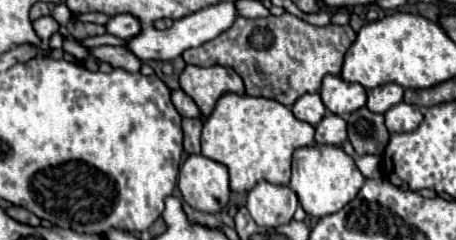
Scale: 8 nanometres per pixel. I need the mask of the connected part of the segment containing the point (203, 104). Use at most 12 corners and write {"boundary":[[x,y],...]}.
{"boundary":[[192,66],[180,88],[208,118],[224,92],[244,94],[226,66]]}

